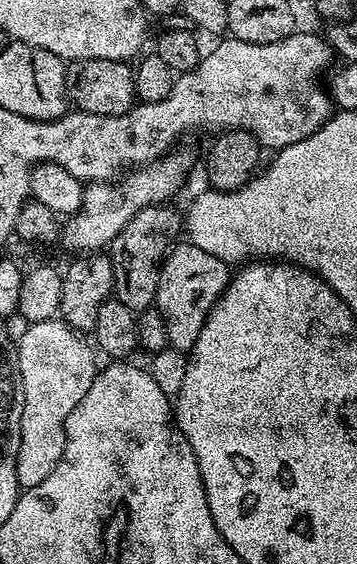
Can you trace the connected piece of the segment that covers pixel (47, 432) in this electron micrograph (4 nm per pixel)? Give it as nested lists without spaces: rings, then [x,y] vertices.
[[[60,318],[29,325],[24,336],[16,342],[16,376],[20,381],[22,429],[18,451],[18,487],[25,490],[40,486],[56,462],[64,454],[66,419],[88,394],[96,375],[94,352],[85,335],[69,328]]]

